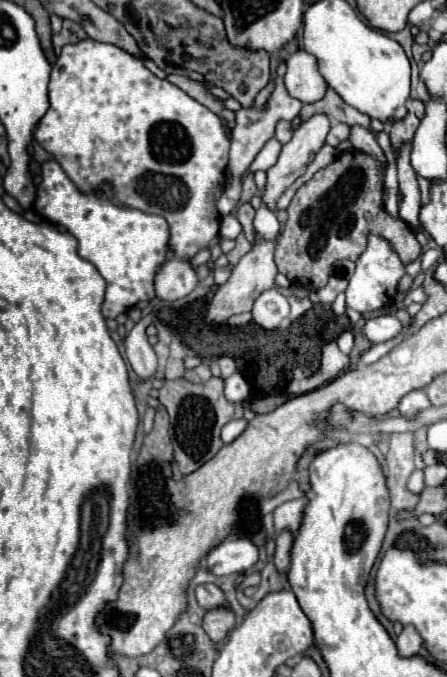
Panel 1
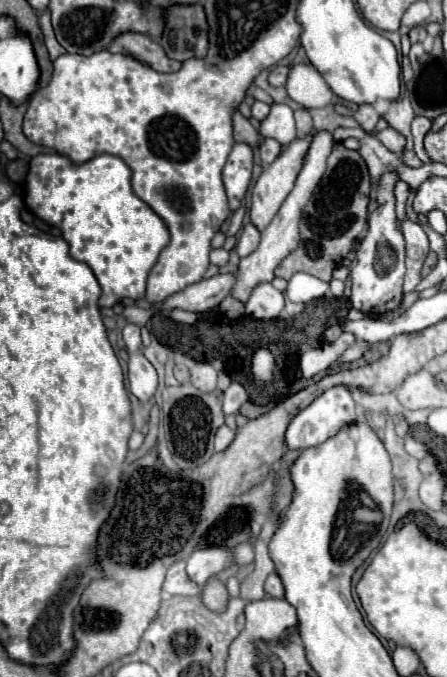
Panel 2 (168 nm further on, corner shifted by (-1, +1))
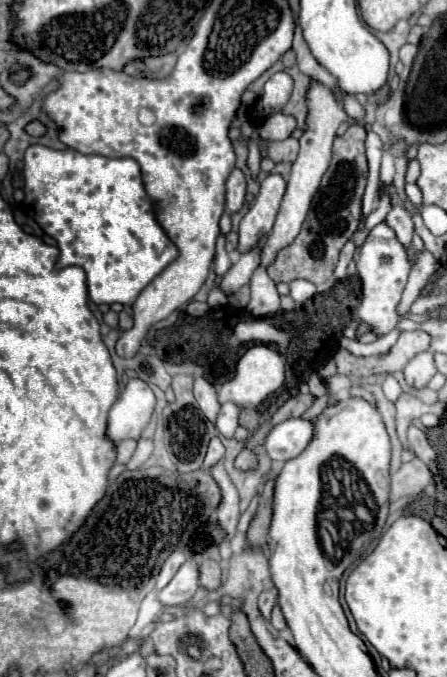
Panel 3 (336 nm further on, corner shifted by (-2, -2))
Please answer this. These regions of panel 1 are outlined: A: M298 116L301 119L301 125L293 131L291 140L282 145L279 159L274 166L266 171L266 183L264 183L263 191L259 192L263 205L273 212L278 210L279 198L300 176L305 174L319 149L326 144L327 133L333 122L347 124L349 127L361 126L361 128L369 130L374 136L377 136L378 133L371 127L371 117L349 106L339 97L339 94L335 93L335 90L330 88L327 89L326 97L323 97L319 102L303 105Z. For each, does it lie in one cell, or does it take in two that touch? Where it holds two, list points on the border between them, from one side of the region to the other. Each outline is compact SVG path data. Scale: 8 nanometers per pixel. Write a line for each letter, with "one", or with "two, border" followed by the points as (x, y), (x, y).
A: two, border (333, 121), (324, 113), (314, 113), (301, 123)

